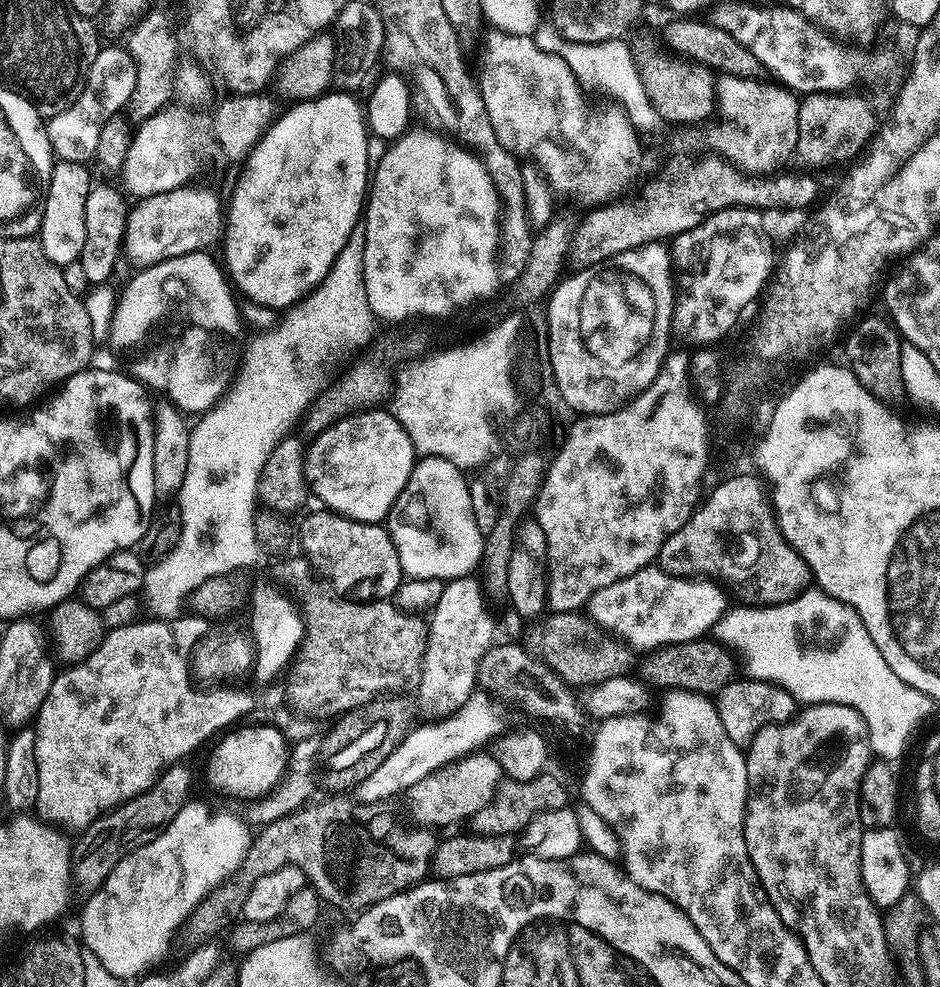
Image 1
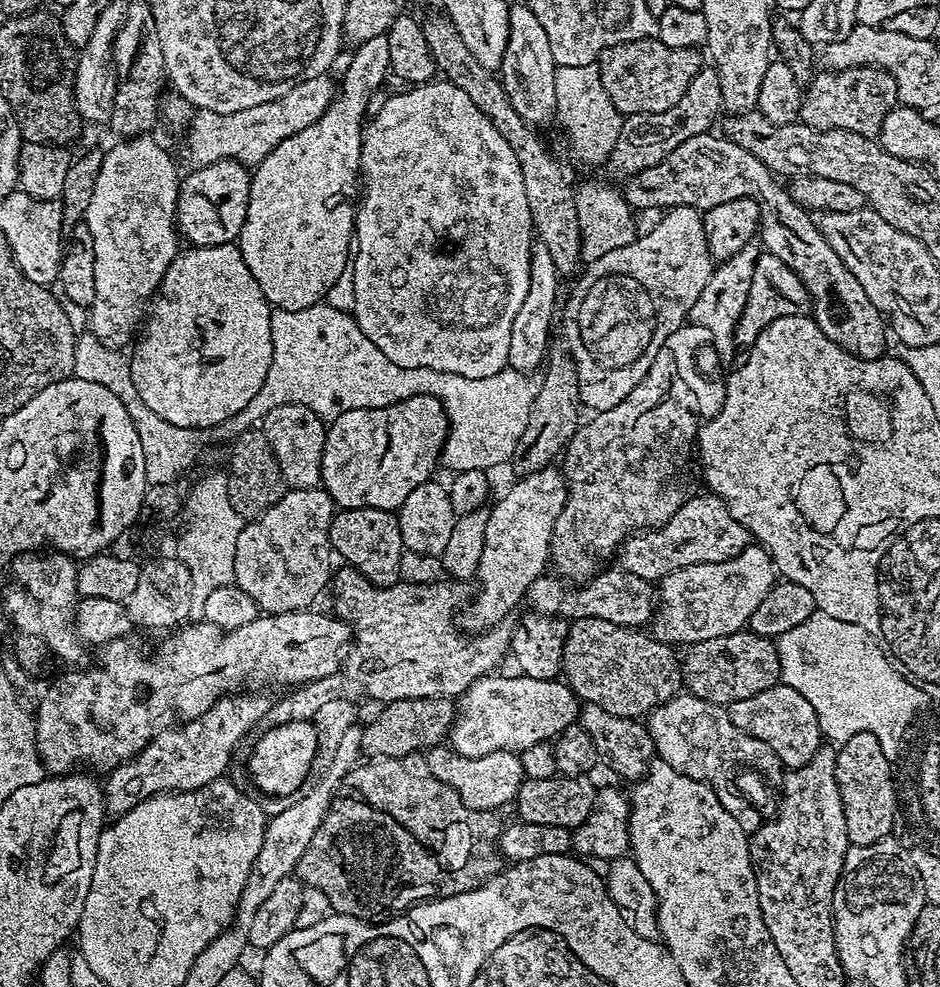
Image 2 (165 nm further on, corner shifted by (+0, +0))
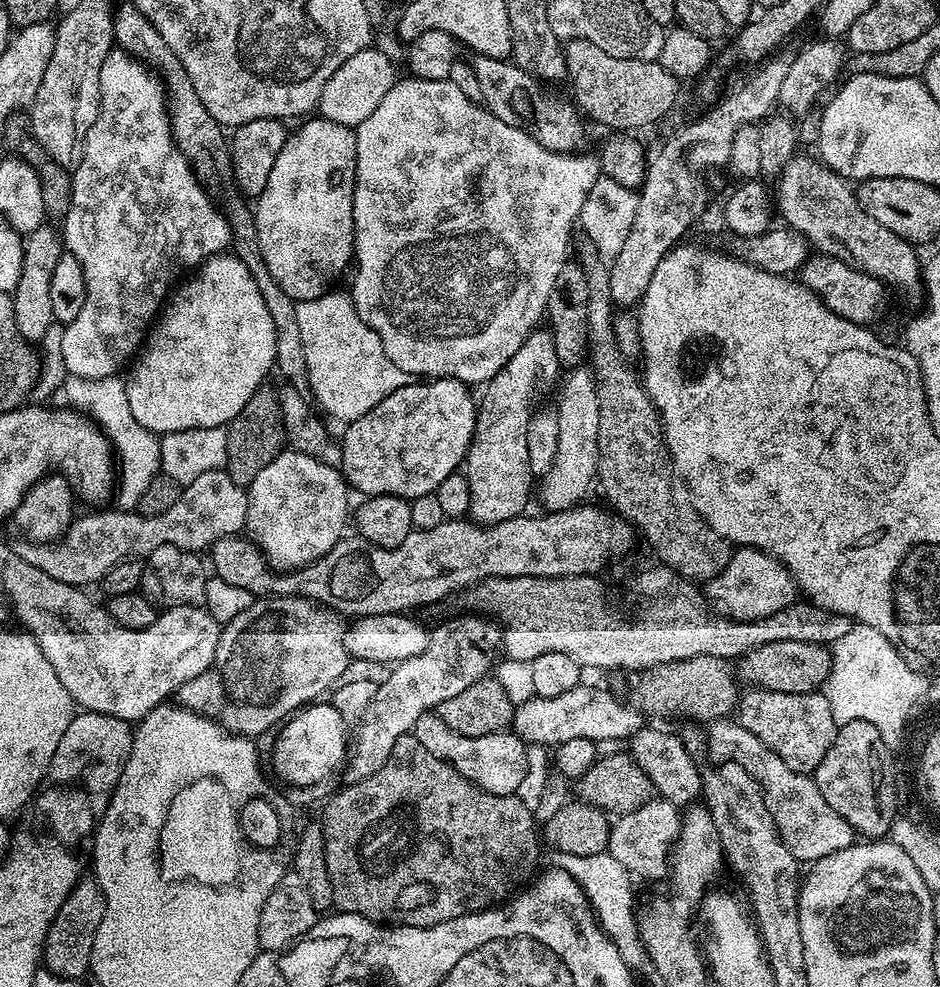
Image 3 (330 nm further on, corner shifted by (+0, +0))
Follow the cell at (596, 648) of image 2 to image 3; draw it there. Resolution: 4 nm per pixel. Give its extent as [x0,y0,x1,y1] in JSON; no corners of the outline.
[630,656,742,722]

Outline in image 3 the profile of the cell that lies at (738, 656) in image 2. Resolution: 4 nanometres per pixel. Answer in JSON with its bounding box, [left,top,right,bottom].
[738,640,832,694]

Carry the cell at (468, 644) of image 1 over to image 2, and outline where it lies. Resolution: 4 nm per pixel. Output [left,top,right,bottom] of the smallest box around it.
[458,466,568,634]

